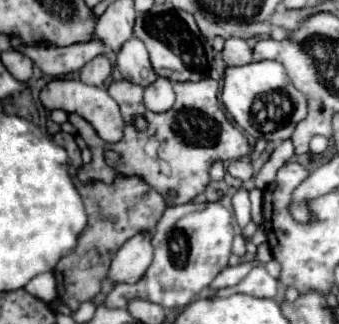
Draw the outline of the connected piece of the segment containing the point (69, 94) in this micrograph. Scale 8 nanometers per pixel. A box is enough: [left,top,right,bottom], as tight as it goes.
[39,79,125,143]

